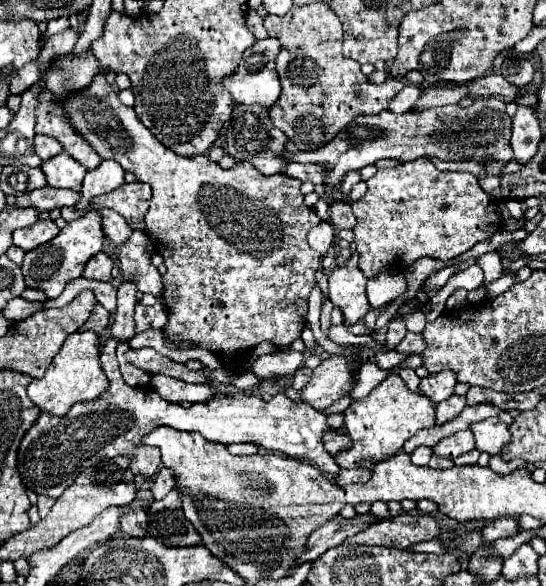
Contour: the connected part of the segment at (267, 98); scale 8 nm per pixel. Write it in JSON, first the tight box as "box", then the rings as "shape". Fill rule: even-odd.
{"box":[223,38,281,108],"shape":[[[263,38],[263,40],[257,40],[245,54],[245,58],[241,60],[239,68],[223,78],[223,86],[231,92],[235,104],[245,104],[245,106],[253,106],[253,104],[261,104],[265,108],[269,108],[271,104],[275,104],[279,100],[279,94],[281,94],[281,82],[279,82],[279,76],[277,76],[277,70],[275,70],[275,58],[279,54],[279,40],[275,38]]]}

